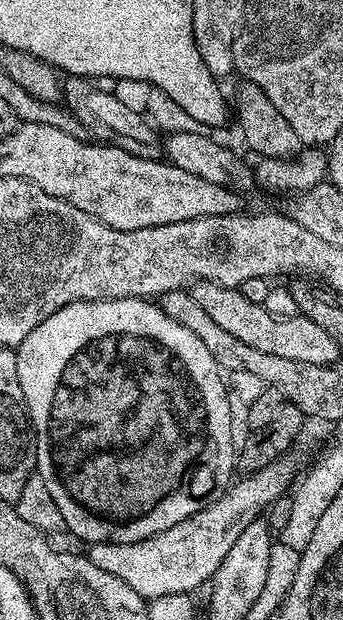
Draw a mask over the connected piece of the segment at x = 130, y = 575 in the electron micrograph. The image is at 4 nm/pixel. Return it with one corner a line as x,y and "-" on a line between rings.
284,462
267,463
257,471
245,474
245,479
237,478
218,501
194,513
186,521
178,521
178,525
170,525
170,529
154,533
154,537
133,543
94,543
87,548
86,558
98,565
98,569
118,577
118,581
126,581
126,585
130,585
130,589
145,601
166,594
195,592
195,587
203,583
205,586
211,580
226,553
230,553
234,541
238,541
242,529
261,518
266,509
289,490
293,482
292,467

